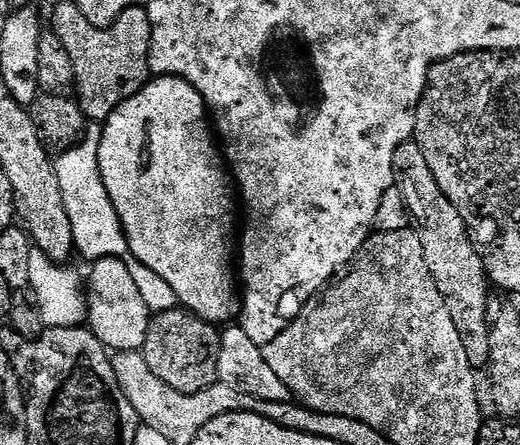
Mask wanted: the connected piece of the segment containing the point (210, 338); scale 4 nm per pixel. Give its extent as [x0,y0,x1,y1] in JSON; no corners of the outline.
[144,307,221,393]

